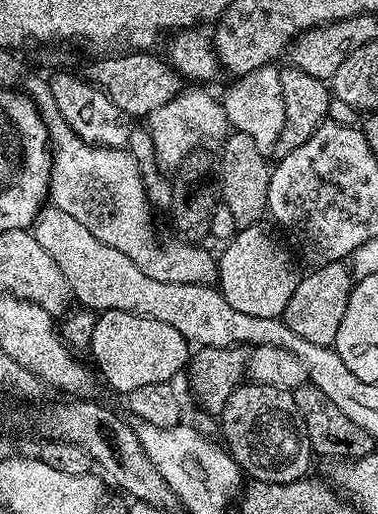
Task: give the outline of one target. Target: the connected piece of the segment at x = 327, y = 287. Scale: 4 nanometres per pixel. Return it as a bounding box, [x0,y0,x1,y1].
[284,261,351,347]

